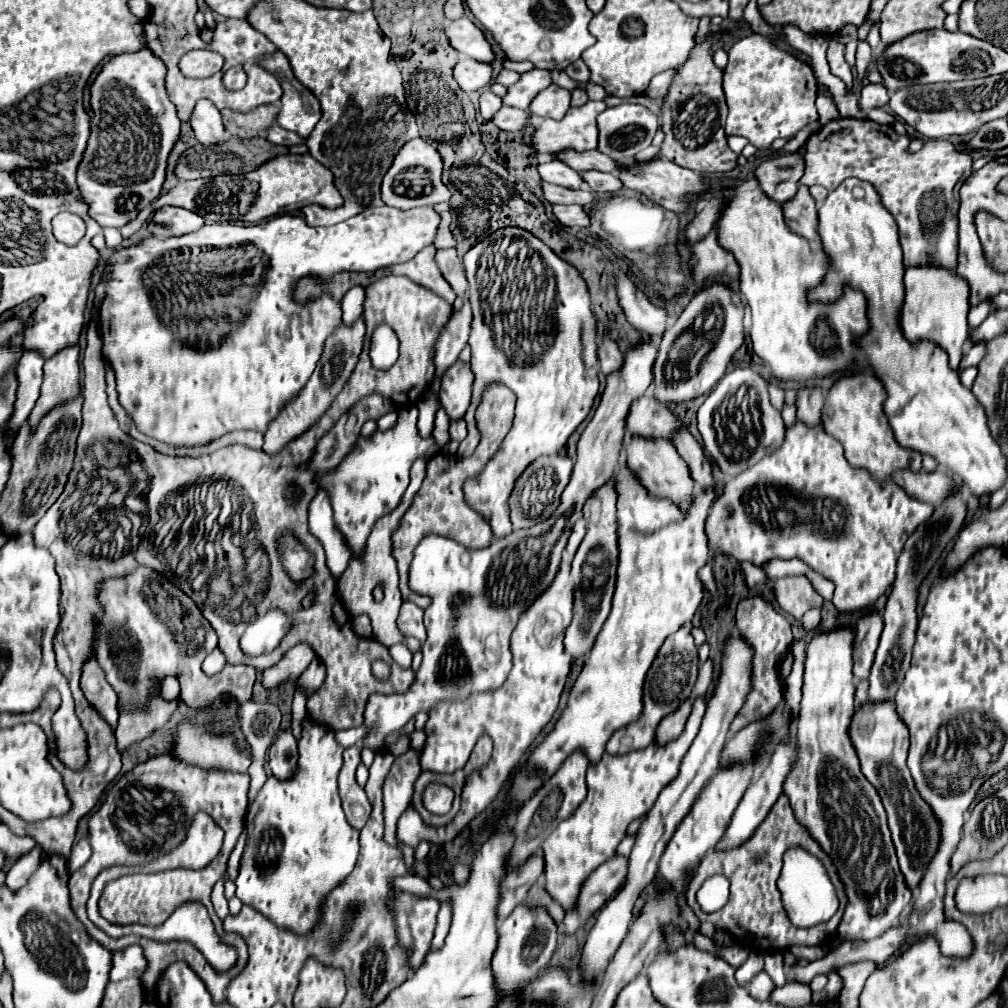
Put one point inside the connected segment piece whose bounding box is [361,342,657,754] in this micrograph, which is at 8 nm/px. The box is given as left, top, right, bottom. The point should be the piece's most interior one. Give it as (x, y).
(467, 650)

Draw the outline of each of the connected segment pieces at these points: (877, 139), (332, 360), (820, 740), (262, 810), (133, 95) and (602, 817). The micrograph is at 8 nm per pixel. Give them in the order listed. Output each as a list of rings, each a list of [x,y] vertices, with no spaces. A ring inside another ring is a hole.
[[[839,118],[831,124],[823,126],[817,134],[813,134],[805,148],[805,174],[801,184],[813,186],[821,184],[827,190],[837,188],[847,176],[859,176],[875,184],[881,194],[883,206],[893,214],[899,226],[899,238],[905,254],[905,266],[937,266],[947,268],[951,272],[957,270],[957,254],[959,254],[959,236],[957,236],[957,192],[967,176],[973,172],[973,158],[967,152],[957,152],[955,146],[947,140],[925,140],[925,148],[919,152],[909,152],[909,138],[899,136],[893,126],[883,126],[873,120],[857,120],[857,118]]]
[[[361,317],[353,324],[353,328],[347,328],[345,324],[341,324],[339,332],[335,332],[335,336],[331,336],[331,340],[327,340],[323,356],[321,356],[311,380],[303,388],[303,392],[295,400],[291,400],[291,404],[287,404],[287,408],[283,408],[283,412],[277,416],[277,420],[271,422],[271,428],[267,428],[265,444],[263,444],[263,450],[267,454],[281,452],[281,448],[285,448],[291,440],[295,440],[303,432],[307,432],[325,414],[325,410],[331,406],[331,402],[343,390],[343,386],[349,380],[355,364],[359,362],[359,354],[363,350],[365,334],[366,325]]]
[[[851,628],[817,634],[807,646],[803,700],[797,724],[799,764],[795,764],[795,772],[787,776],[785,784],[795,818],[831,856],[845,886],[847,908],[839,924],[841,938],[851,938],[851,932],[863,932],[863,928],[891,928],[913,898],[897,864],[881,798],[863,776],[849,738],[849,724],[855,714],[851,648]],[[855,904],[867,904],[867,908],[855,912]]]
[[[303,722],[299,776],[287,784],[271,776],[247,814],[249,838],[235,880],[237,898],[295,934],[307,934],[321,922],[325,896],[353,872],[357,862],[359,830],[345,820],[337,792],[341,754],[333,730]]]
[[[141,48],[137,52],[111,56],[91,82],[91,138],[83,162],[79,164],[77,184],[83,200],[89,206],[89,216],[101,228],[125,226],[161,194],[167,172],[167,158],[181,136],[181,120],[175,116],[175,106],[167,100],[163,76],[163,62],[149,48]]]
[[[695,700],[693,712],[685,724],[685,730],[679,738],[671,740],[665,746],[659,746],[657,742],[649,744],[643,750],[633,750],[623,756],[611,756],[603,754],[603,758],[597,764],[591,764],[587,770],[587,798],[577,806],[577,810],[563,820],[551,836],[543,844],[545,854],[545,880],[547,880],[547,892],[553,900],[557,900],[563,910],[571,910],[577,906],[581,884],[587,880],[587,876],[605,860],[609,860],[619,842],[623,840],[627,826],[647,814],[651,806],[655,804],[659,792],[677,776],[679,764],[683,756],[687,754],[689,746],[693,744],[701,720],[705,714],[705,700]]]

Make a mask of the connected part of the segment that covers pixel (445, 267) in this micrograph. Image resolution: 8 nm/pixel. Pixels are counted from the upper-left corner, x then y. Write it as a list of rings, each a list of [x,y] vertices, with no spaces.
[[[453,248],[451,250],[439,250],[437,252],[437,264],[439,264],[439,270],[443,272],[443,278],[451,284],[455,294],[465,300],[467,292],[469,292],[469,284],[465,278],[463,262],[459,260],[457,252]]]

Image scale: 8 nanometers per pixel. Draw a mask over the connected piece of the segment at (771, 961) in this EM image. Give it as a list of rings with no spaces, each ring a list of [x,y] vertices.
[[[780,951],[765,952],[764,970],[769,972],[775,986],[785,986],[787,984],[787,976],[785,976],[785,970],[783,970],[783,957]]]

